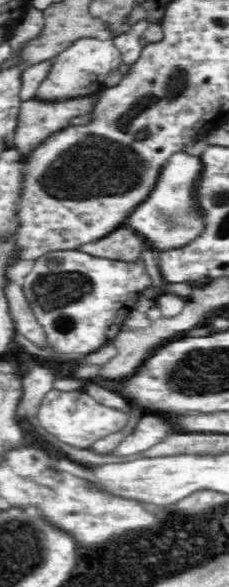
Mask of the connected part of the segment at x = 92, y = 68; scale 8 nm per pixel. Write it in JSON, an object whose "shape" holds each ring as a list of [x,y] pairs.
{"shape":[[[78,38],[49,60],[49,70],[37,87],[34,98],[41,102],[48,102],[48,104],[57,104],[57,102],[69,101],[71,98],[89,96],[89,94],[93,94],[87,88],[91,84],[91,76],[107,74],[109,70],[113,70],[119,64],[119,60],[122,58],[111,38]]]}

